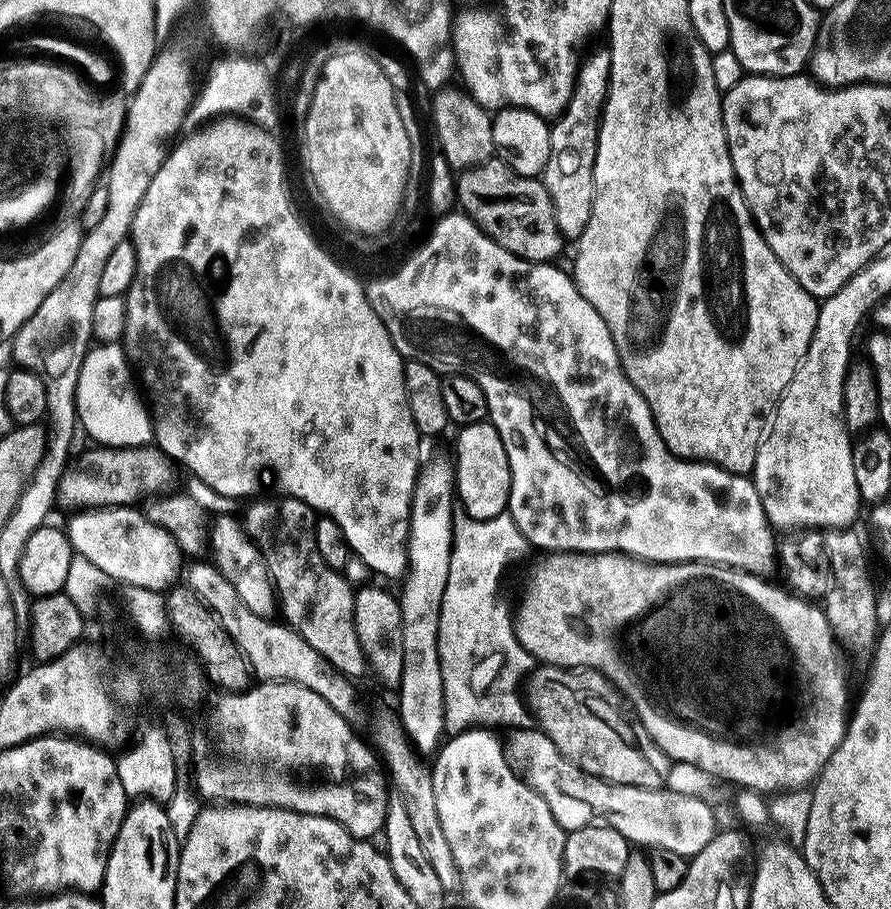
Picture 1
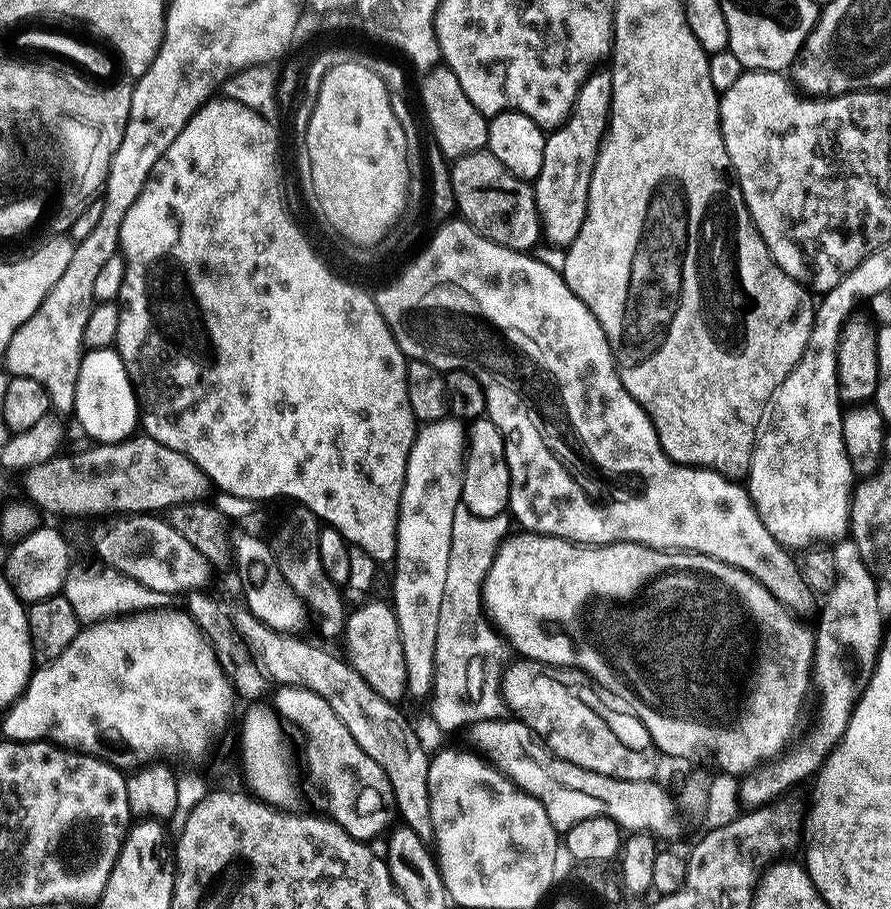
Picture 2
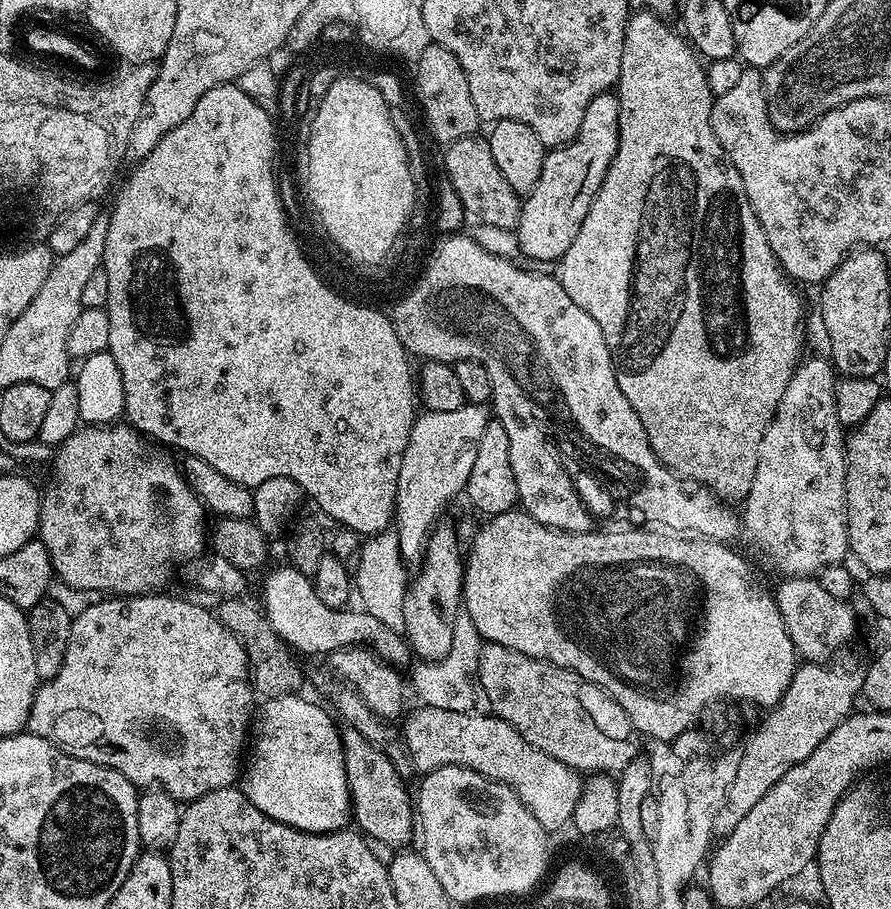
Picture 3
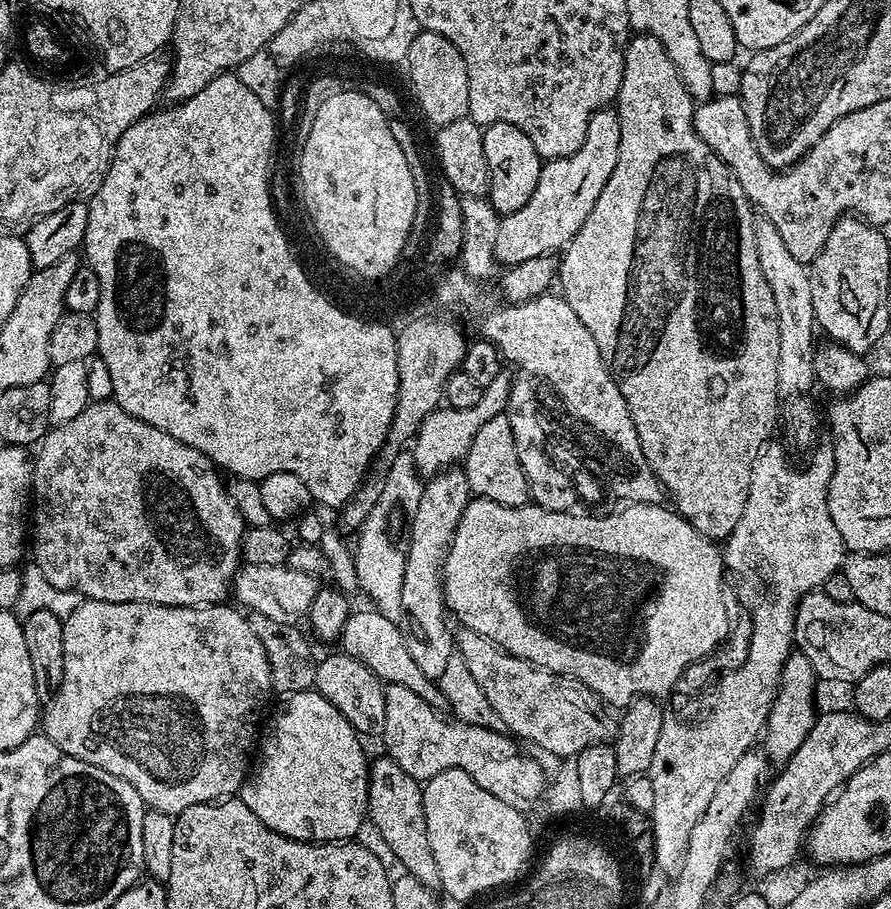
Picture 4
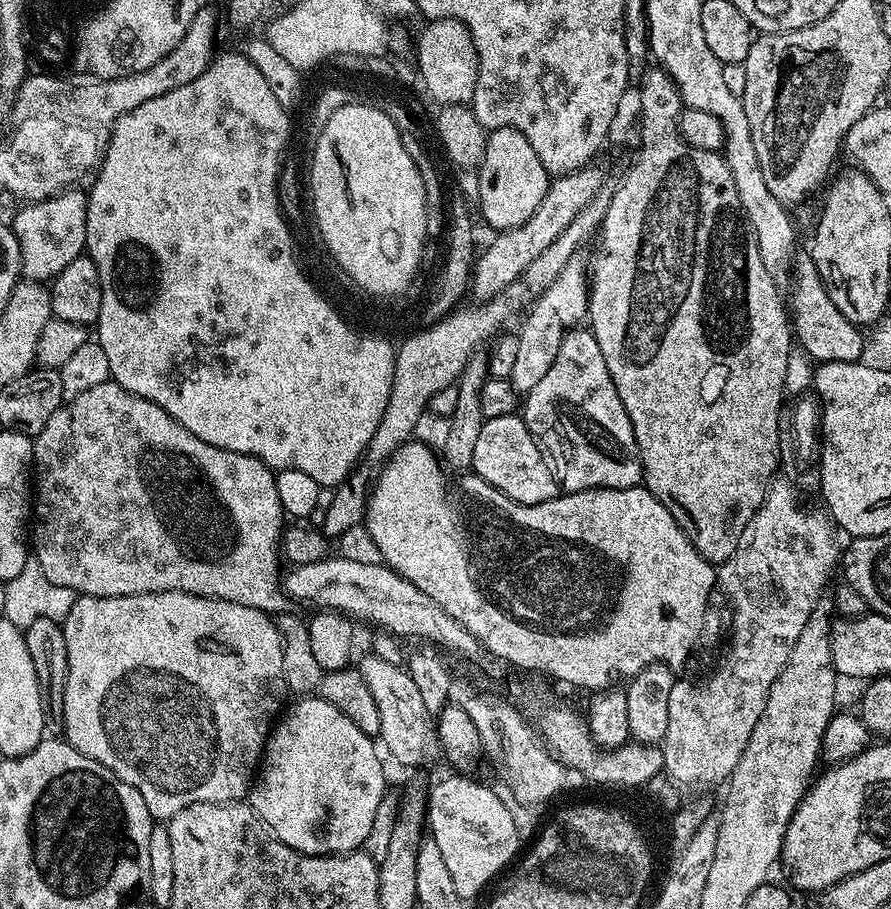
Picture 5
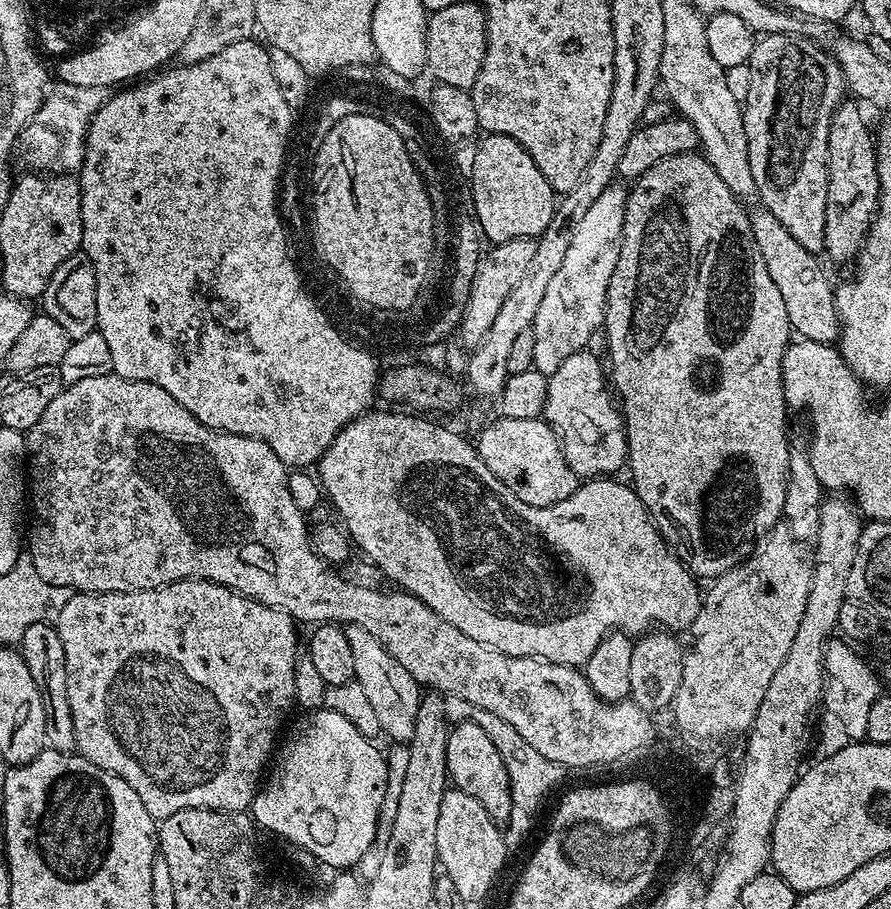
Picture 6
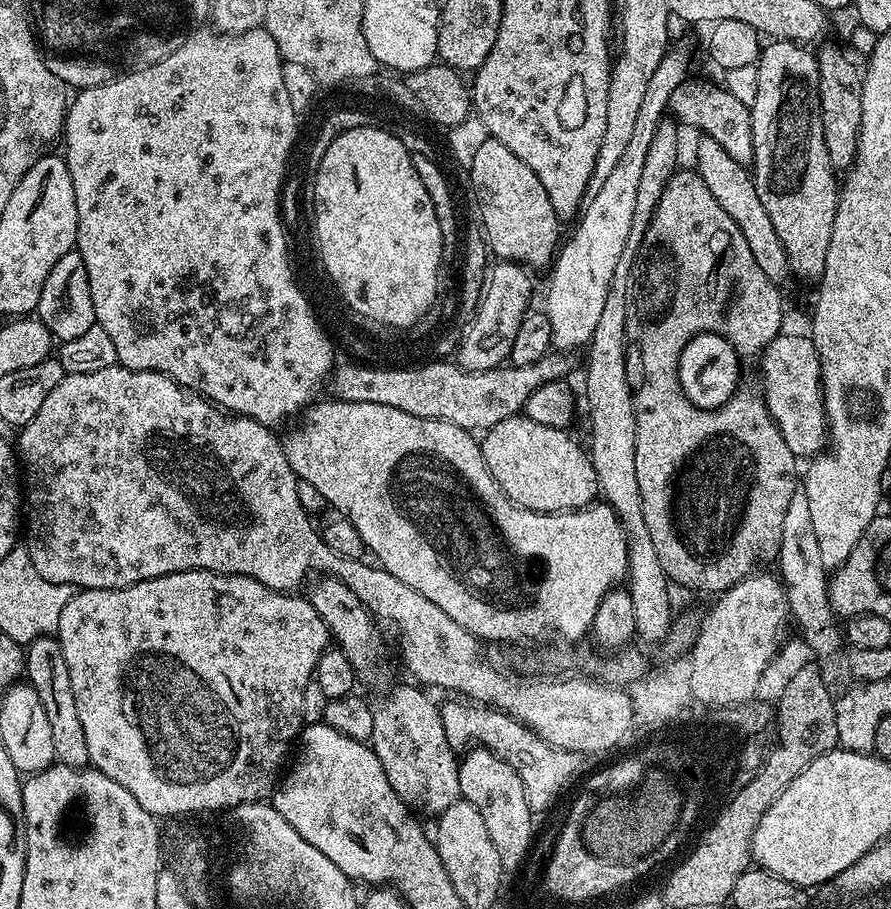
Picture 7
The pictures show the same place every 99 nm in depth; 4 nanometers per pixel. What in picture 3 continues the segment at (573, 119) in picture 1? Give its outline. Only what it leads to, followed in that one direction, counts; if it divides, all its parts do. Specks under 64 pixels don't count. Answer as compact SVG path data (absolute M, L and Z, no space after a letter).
M615 91L603 92L586 106L576 138L561 148L551 149L542 162L542 174L520 205L516 244L532 260L559 261L570 250L618 150L620 98Z

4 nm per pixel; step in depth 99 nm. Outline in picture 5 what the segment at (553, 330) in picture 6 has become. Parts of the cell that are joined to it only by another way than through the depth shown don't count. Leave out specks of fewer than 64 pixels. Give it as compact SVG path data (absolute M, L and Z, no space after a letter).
M575 255L569 260L558 278L535 299L535 306L529 312L526 323L517 331L518 357L508 377L517 393L526 394L542 380L557 357L558 347L565 333L577 327L587 317L590 282L587 263L581 258Z

